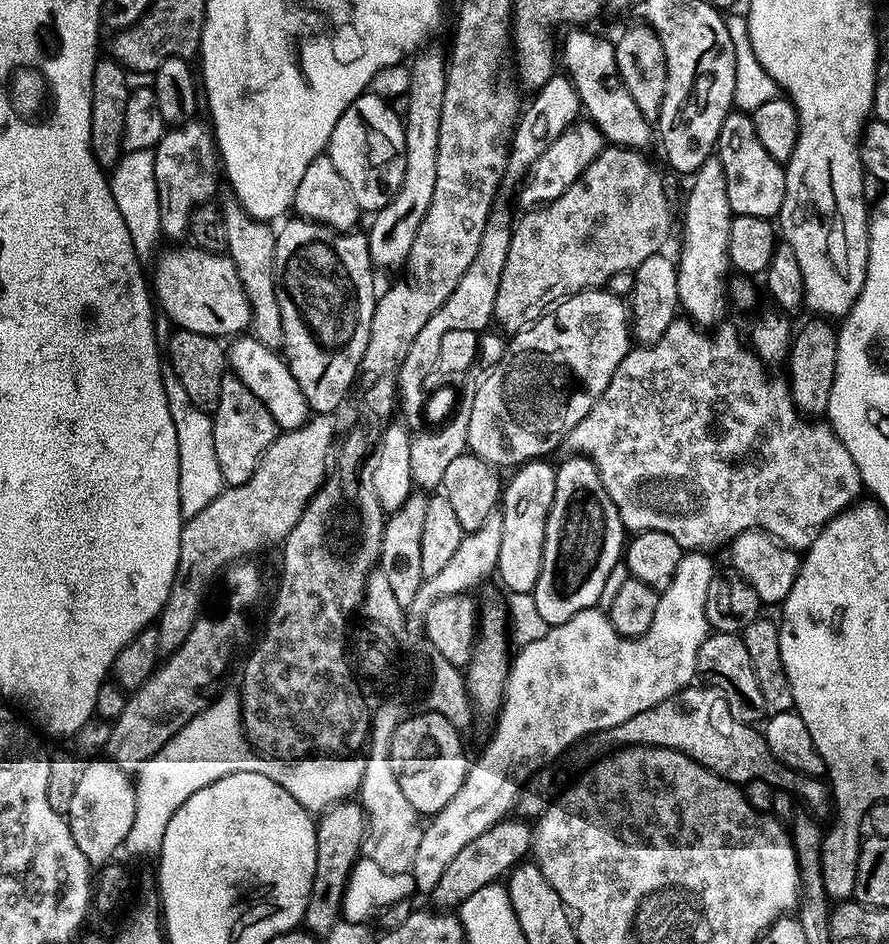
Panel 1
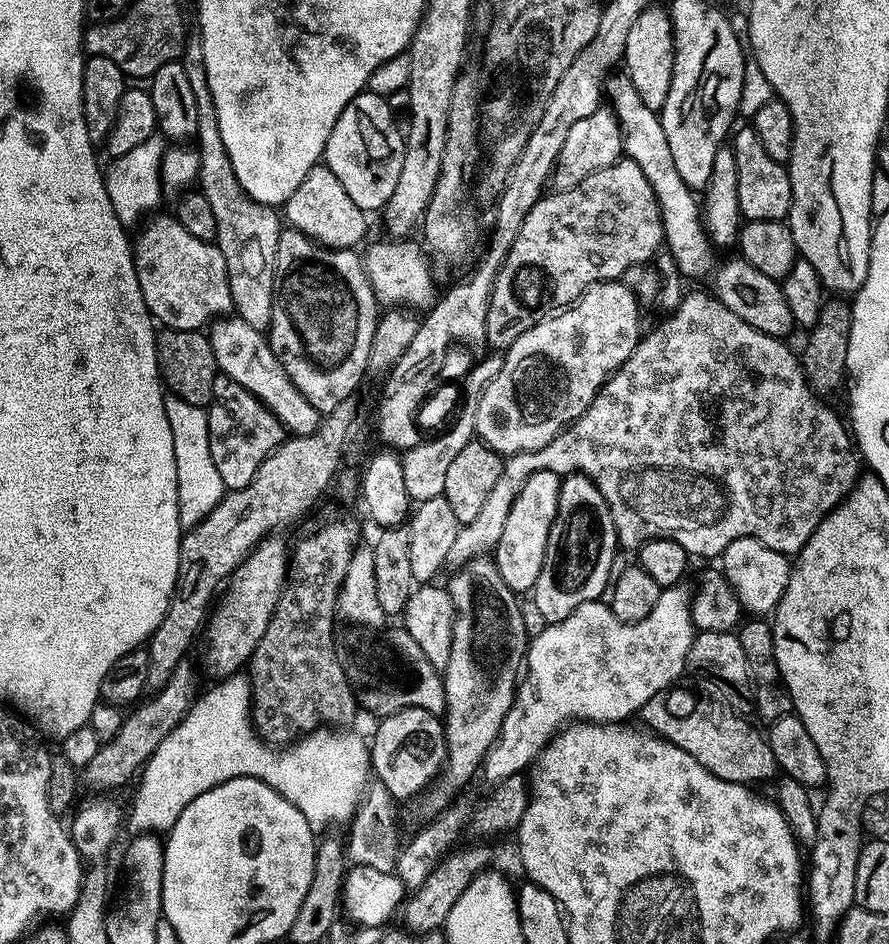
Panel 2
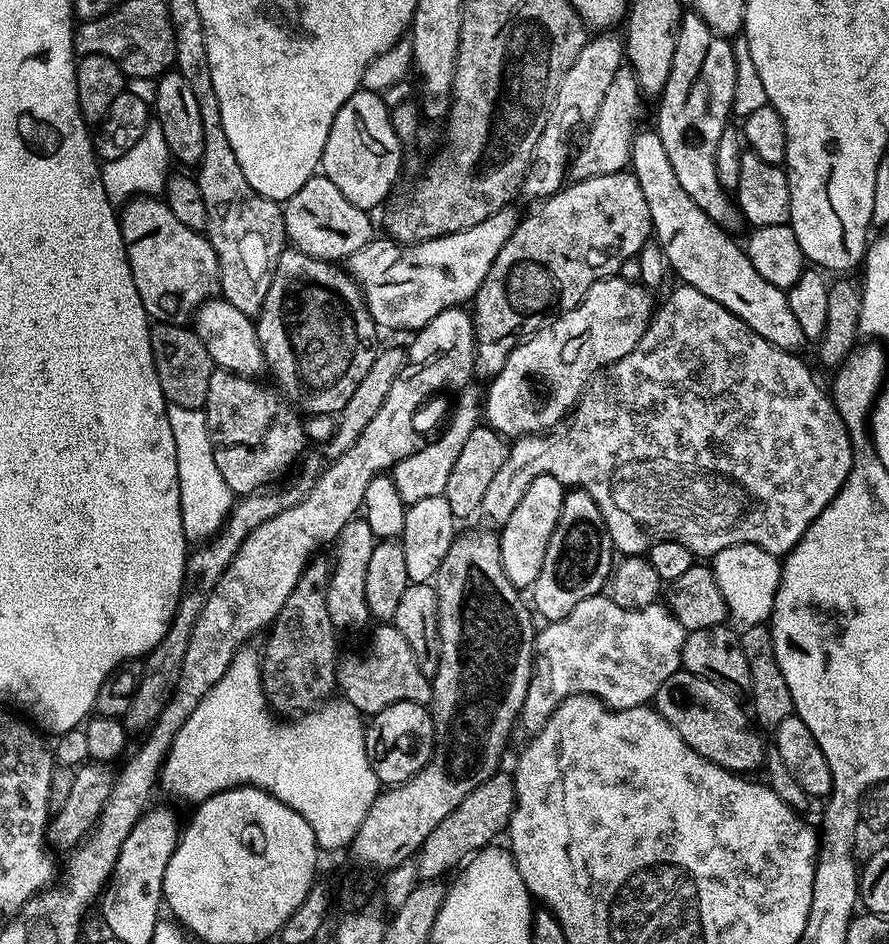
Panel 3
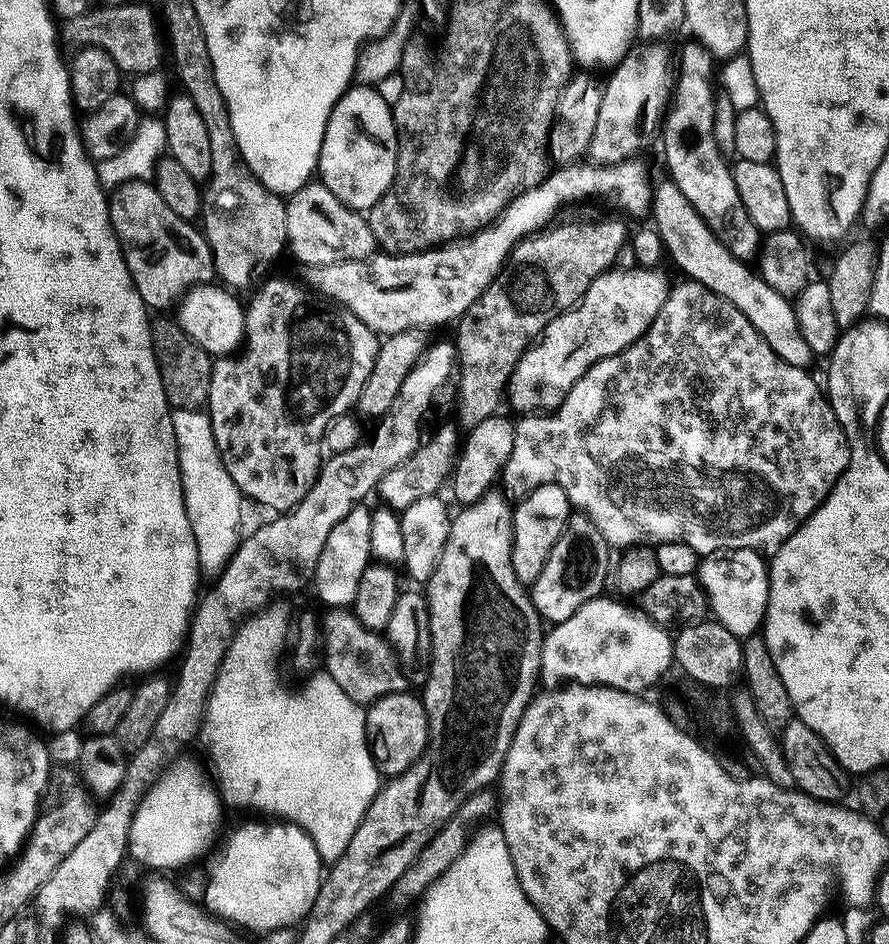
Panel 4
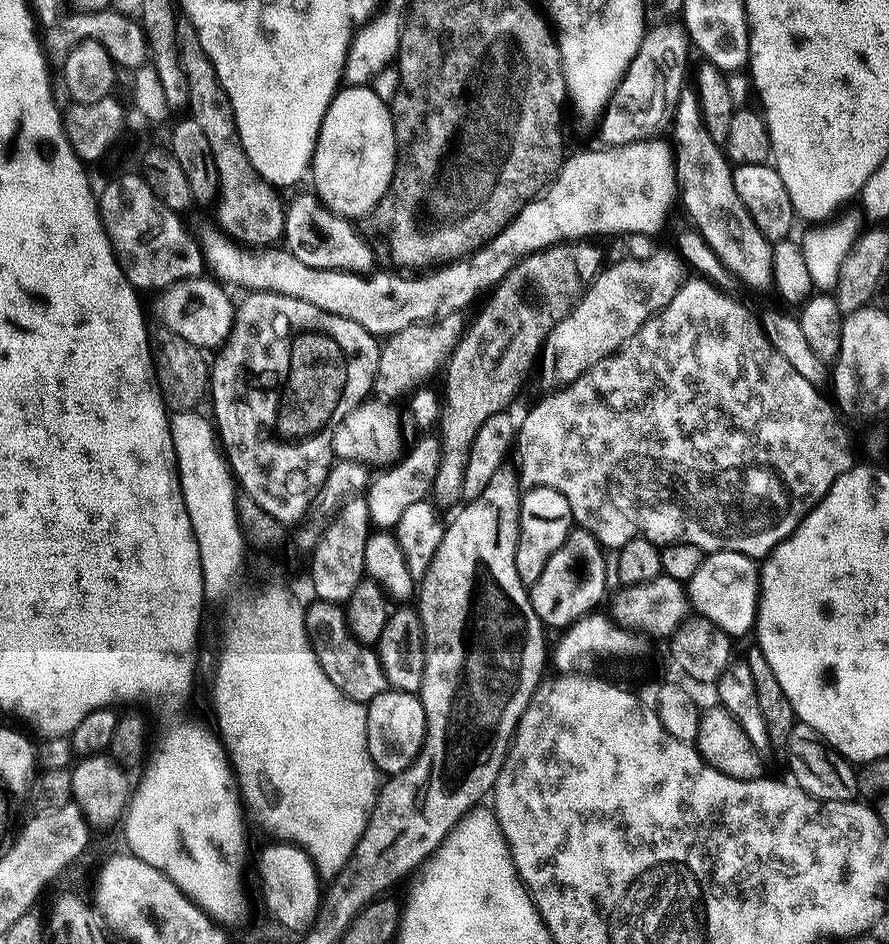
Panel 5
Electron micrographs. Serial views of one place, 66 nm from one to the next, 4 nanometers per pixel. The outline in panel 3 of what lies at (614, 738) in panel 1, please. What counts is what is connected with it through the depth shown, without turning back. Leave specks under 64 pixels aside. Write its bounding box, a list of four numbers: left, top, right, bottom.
[654,670,766,774]

